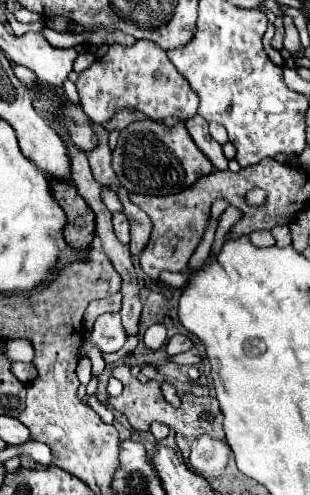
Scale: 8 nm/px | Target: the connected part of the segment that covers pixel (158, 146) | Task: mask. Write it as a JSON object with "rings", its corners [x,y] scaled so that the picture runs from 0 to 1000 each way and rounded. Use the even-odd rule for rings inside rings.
{"rings":[[[439,244],[387,265],[381,293],[361,313],[361,341],[413,390],[555,394],[613,378],[639,358],[690,345],[677,321],[626,293],[594,248],[535,257],[516,244]]]}

